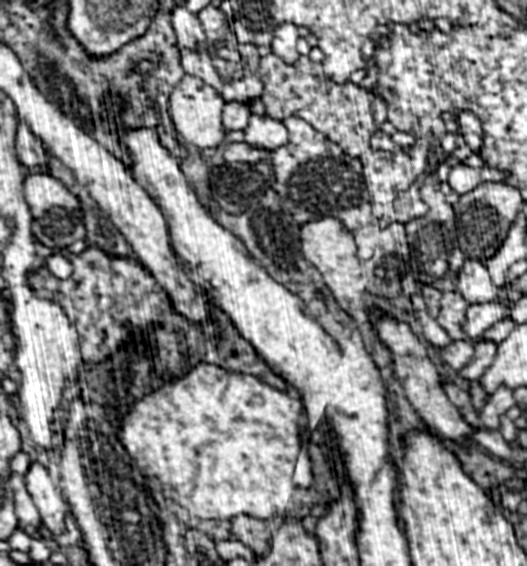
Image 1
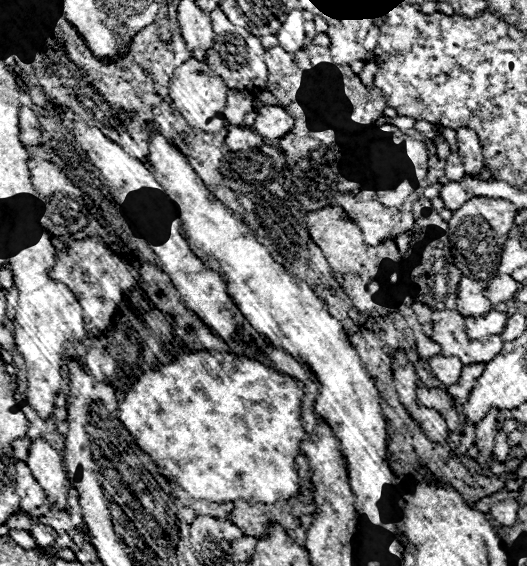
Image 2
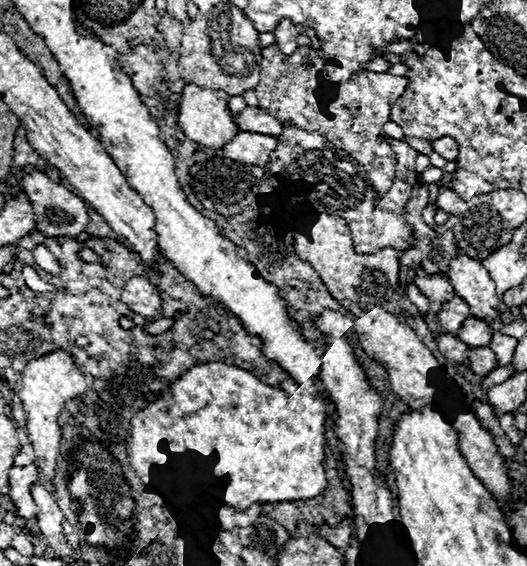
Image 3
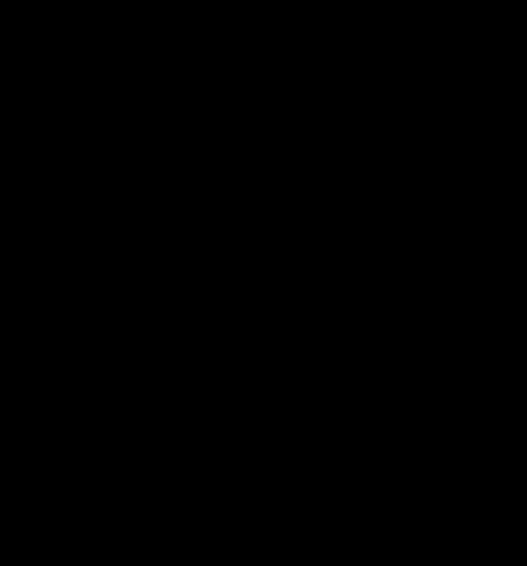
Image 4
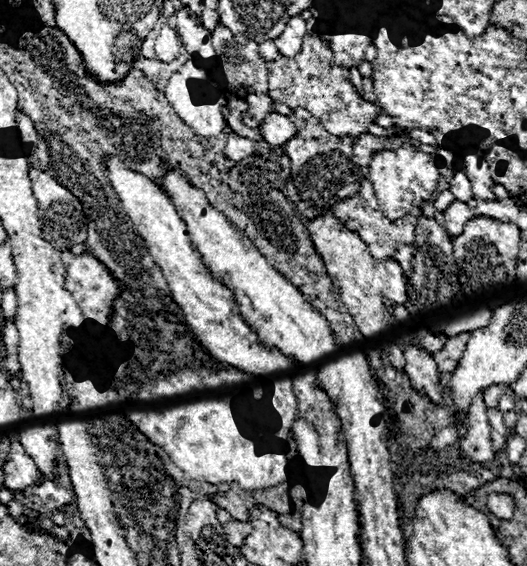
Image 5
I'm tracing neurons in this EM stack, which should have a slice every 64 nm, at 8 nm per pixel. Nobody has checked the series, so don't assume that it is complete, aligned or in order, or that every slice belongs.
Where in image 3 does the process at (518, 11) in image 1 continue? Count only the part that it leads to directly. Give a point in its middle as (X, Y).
(526, 36)

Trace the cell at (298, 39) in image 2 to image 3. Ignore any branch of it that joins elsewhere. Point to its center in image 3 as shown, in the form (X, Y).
(287, 32)

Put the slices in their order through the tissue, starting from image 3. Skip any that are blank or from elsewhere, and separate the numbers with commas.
3, 1, 2, 5

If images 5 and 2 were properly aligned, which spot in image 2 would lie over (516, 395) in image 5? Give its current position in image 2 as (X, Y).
(522, 419)

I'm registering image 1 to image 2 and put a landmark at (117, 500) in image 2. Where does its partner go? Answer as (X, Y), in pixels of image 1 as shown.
(111, 514)

